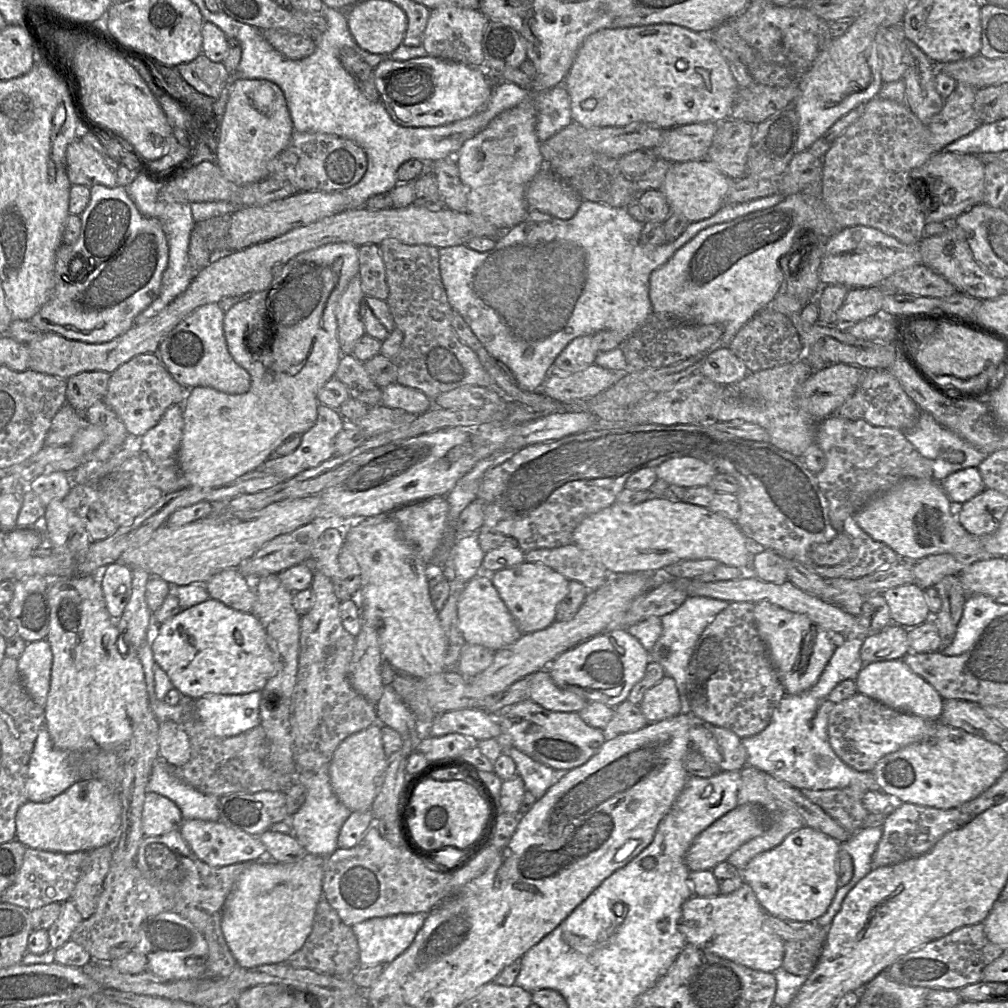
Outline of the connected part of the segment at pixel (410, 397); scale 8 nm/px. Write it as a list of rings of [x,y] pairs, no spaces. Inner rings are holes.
[[[395,382],[382,388],[381,404],[418,415],[430,410],[432,401],[421,391]]]

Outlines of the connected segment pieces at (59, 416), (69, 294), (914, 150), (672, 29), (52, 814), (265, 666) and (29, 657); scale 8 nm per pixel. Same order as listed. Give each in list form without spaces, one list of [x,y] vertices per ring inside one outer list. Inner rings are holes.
[[[66,403],[57,412],[45,438],[46,446],[69,445],[86,422],[83,413]]]
[[[95,185],[90,192],[90,201],[80,215],[81,229],[77,241],[72,245],[62,243],[56,252],[53,293],[29,321],[43,332],[87,343],[104,343],[126,333],[137,322],[137,317],[159,297],[169,248],[161,223],[143,216],[125,187]],[[74,258],[83,261],[84,276],[71,272],[70,263]]]
[[[876,97],[867,104],[865,104],[865,109],[854,123],[852,123],[840,137],[838,137],[835,142],[832,144],[830,149],[824,155],[823,169],[822,169],[822,198],[823,201],[833,214],[836,222],[842,228],[848,228],[851,226],[867,226],[880,230],[881,232],[892,236],[899,240],[901,243],[906,245],[916,245],[923,238],[923,229],[926,224],[925,214],[922,211],[922,198],[921,201],[918,199],[918,196],[912,187],[912,184],[916,184],[916,181],[910,178],[910,173],[922,166],[927,162],[930,157],[933,155],[933,151],[929,145],[929,131],[926,125],[924,125],[915,114],[911,111],[906,103],[898,103],[893,100],[882,99]]]
[[[667,23],[602,29],[589,35],[578,49],[571,69],[564,79],[563,86],[570,98],[572,122],[585,128],[625,127],[633,123],[644,122],[664,130],[693,123],[714,122],[720,124],[726,121],[730,117],[739,88],[726,60],[707,35],[683,26]]]
[[[96,777],[81,779],[61,794],[45,802],[25,802],[15,817],[16,837],[28,848],[61,852],[91,852],[117,837],[122,804],[117,791]]]
[[[210,597],[181,610],[160,624],[151,650],[155,663],[167,674],[182,699],[195,700],[203,695],[242,695],[261,691],[275,674],[275,656],[267,644],[266,632],[259,619],[253,613],[237,611]]]
[[[46,639],[27,643],[18,658],[23,685],[36,704],[44,707],[50,688],[52,650]]]

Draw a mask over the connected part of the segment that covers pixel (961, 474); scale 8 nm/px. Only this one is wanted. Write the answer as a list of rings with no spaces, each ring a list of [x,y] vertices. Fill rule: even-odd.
[[[977,467],[956,471],[939,483],[954,506],[961,505],[986,488]]]

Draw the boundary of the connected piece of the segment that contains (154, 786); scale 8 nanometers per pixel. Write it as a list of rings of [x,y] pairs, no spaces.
[[[160,758],[152,766],[147,790],[175,803],[184,820],[219,821],[220,797],[203,794],[185,784],[175,776],[173,768]]]

